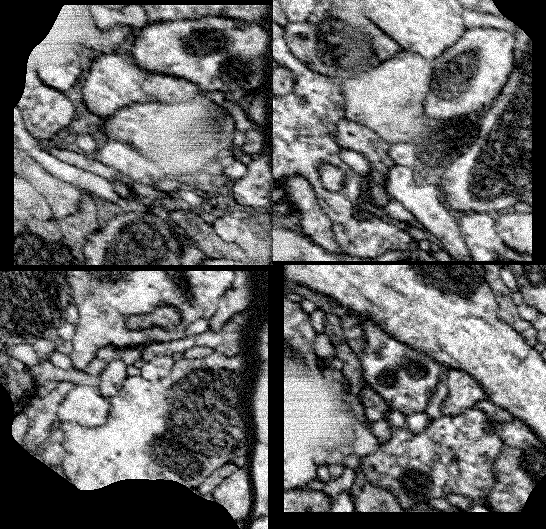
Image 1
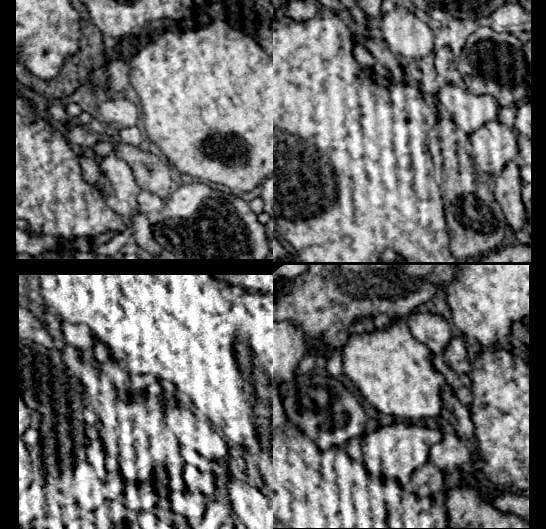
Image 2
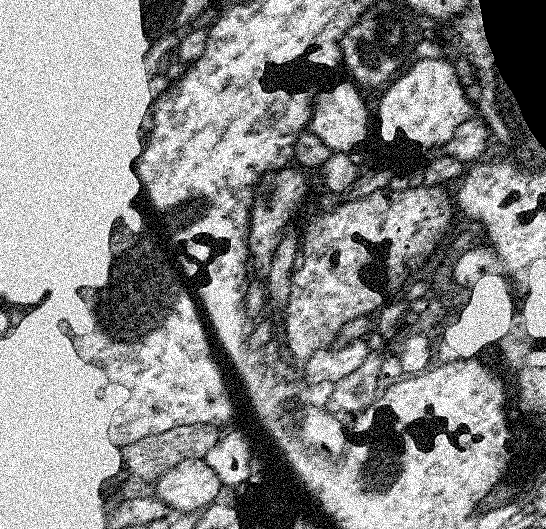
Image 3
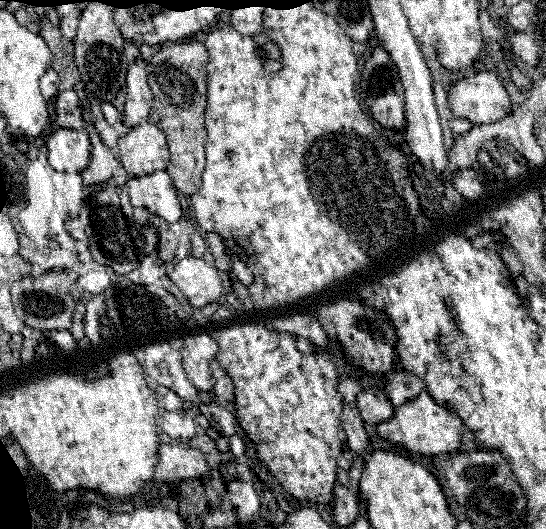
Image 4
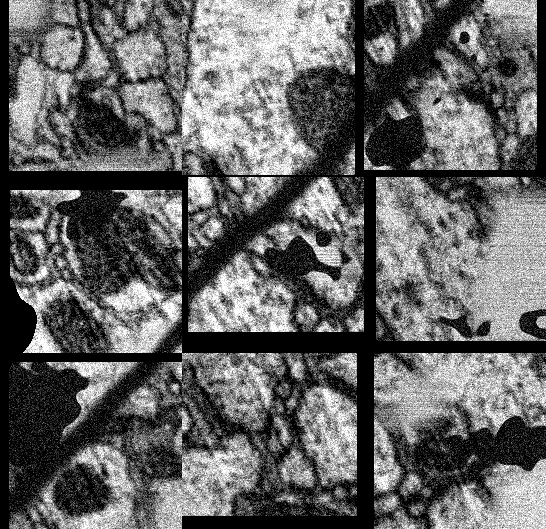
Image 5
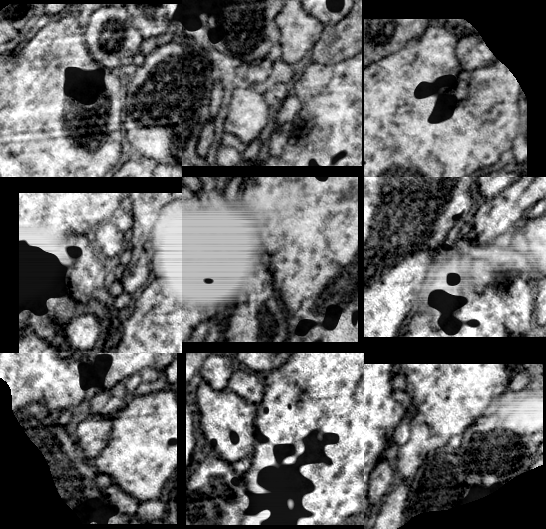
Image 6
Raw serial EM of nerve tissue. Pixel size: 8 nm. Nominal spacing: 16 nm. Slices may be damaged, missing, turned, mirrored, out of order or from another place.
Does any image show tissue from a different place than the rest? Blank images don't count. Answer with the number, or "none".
1

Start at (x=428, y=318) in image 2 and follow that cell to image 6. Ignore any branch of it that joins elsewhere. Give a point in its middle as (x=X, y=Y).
(x=94, y=433)

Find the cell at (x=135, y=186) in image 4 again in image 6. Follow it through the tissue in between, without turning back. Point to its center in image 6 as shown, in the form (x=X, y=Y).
(x=300, y=32)

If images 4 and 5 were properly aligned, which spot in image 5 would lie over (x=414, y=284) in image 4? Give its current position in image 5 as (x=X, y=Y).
(x=389, y=234)

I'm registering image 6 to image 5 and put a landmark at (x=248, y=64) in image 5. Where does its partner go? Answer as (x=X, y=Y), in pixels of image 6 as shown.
(x=385, y=122)

